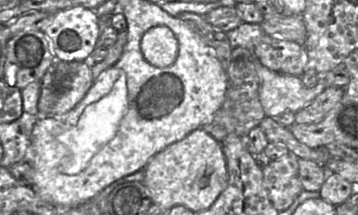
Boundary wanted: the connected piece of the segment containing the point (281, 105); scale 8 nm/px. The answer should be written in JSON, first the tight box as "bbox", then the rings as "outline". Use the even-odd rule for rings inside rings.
{"bbox":[253,57,328,118],"outline":[[[254,57],[253,62],[259,79],[259,99],[266,117],[275,118],[284,112],[296,113],[328,87],[324,74],[314,87],[307,88],[299,76],[272,71]]]}

